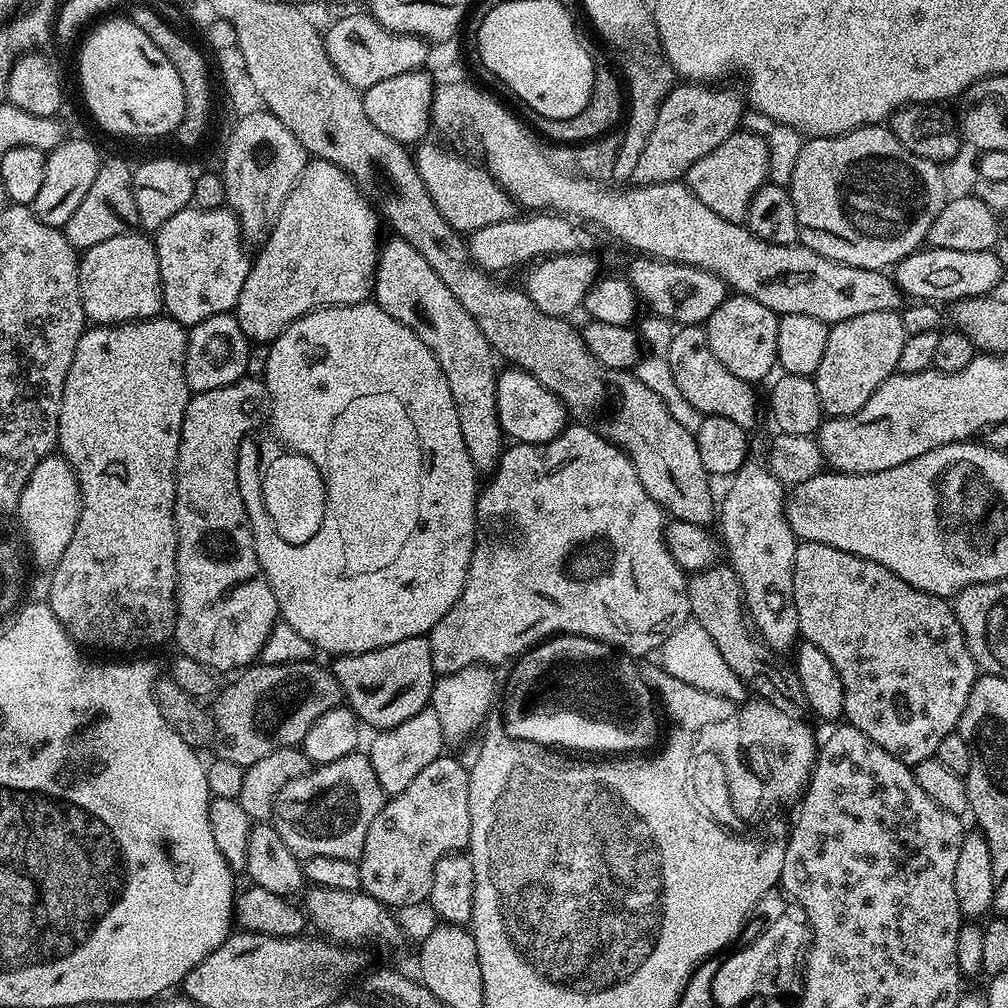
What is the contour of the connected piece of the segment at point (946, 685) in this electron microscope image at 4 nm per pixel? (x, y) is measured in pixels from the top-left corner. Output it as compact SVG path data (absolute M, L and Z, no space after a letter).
M806 540L797 543L792 563L792 578L794 580L794 606L798 610L800 636L807 643L818 646L818 650L822 650L822 654L826 654L826 658L830 658L834 670L838 670L838 678L842 678L842 690L846 694L843 719L853 728L862 730L862 734L866 734L866 738L870 738L870 742L878 742L878 746L882 746L882 750L894 754L894 758L898 758L903 764L915 766L923 760L933 759L938 750L938 742L942 742L942 738L946 738L946 734L957 731L962 718L962 710L966 706L966 698L978 675L976 663L966 646L966 640L953 605L943 596L932 596L928 592L923 592L902 582L902 578L898 578L894 574L890 574L890 570L878 566L878 562L870 562L866 558L855 556L846 550L838 550L834 546L826 546L822 542Z

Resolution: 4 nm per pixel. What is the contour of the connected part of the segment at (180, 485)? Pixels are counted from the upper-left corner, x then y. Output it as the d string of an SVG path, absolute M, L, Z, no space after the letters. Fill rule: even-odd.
M245 378L236 380L225 388L195 393L189 399L186 414L182 418L182 438L178 446L178 462L176 463L176 537L178 538L178 550L176 551L176 631L174 633L174 644L180 647L177 649L183 655L194 658L194 662L202 662L202 666L211 668L217 674L232 671L232 673L235 673L237 670L243 670L257 663L260 659L262 646L266 646L266 638L270 638L270 630L278 622L274 590L270 590L270 582L264 577L264 571L258 562L258 554L254 550L252 527L248 521L248 511L242 502L242 494L240 493L242 476L236 466L238 450L241 444L249 439L248 431L251 430L252 423L256 420L256 411L263 404L265 407L266 389L263 379Z

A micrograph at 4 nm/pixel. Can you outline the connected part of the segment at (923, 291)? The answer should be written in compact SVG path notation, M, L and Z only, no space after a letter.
M931 246L921 247L902 258L894 266L894 279L905 297L916 302L941 302L940 300L971 300L974 296L995 293L1004 276L1004 264L995 251L942 250Z

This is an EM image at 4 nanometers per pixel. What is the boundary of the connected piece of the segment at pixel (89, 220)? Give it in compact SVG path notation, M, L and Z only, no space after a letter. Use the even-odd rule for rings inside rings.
M120 156L114 157L113 160L105 159L101 163L98 178L94 178L94 186L90 186L86 198L82 198L78 210L74 210L70 222L66 222L62 229L72 248L93 248L98 246L98 242L106 242L106 238L124 236L139 225L138 206L134 202L132 189L133 171L133 165L128 165Z

